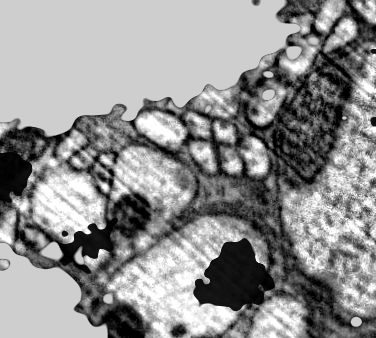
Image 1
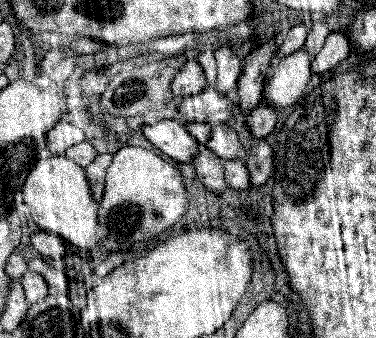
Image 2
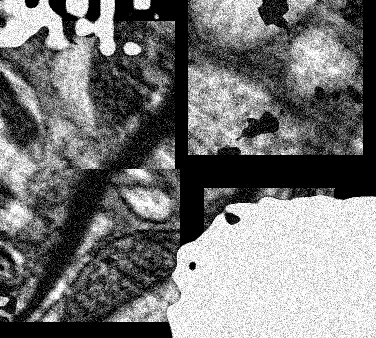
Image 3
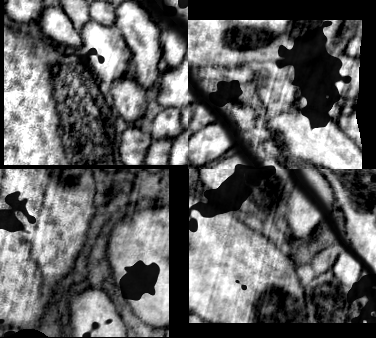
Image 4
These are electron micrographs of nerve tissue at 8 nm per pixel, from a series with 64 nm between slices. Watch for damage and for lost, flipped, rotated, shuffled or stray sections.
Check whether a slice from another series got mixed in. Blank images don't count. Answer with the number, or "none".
none

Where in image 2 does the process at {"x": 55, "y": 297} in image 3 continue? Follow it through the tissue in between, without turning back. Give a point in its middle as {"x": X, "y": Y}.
{"x": 286, "y": 81}

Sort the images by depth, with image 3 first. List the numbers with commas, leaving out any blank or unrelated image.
3, 1, 4, 2

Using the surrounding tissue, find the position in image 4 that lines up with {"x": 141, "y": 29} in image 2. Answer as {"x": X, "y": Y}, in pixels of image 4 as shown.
{"x": 198, "y": 63}

